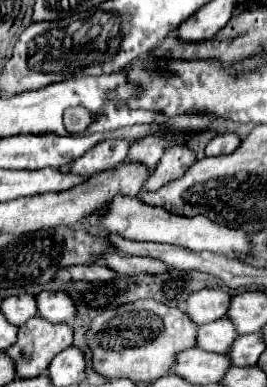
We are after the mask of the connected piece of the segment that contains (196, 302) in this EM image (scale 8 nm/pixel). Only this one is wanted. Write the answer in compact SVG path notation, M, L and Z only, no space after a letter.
M203 288L187 298L185 314L189 314L189 318L193 318L195 324L207 324L225 316L229 300L231 300L231 294L227 292Z

